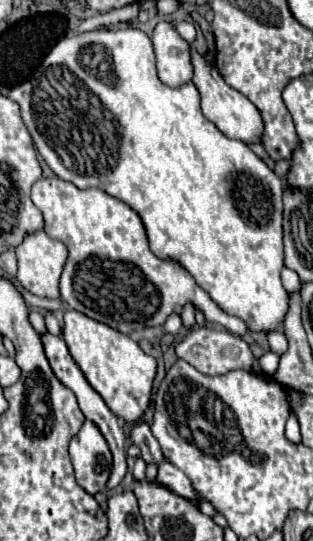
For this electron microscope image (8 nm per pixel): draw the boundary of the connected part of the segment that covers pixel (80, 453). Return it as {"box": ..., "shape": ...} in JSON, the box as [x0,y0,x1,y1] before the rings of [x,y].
{"box":[70,420,112,494],"shape":[[[90,420],[84,422],[80,432],[70,442],[70,460],[76,472],[76,482],[90,494],[106,488],[112,470],[110,448]]]}

